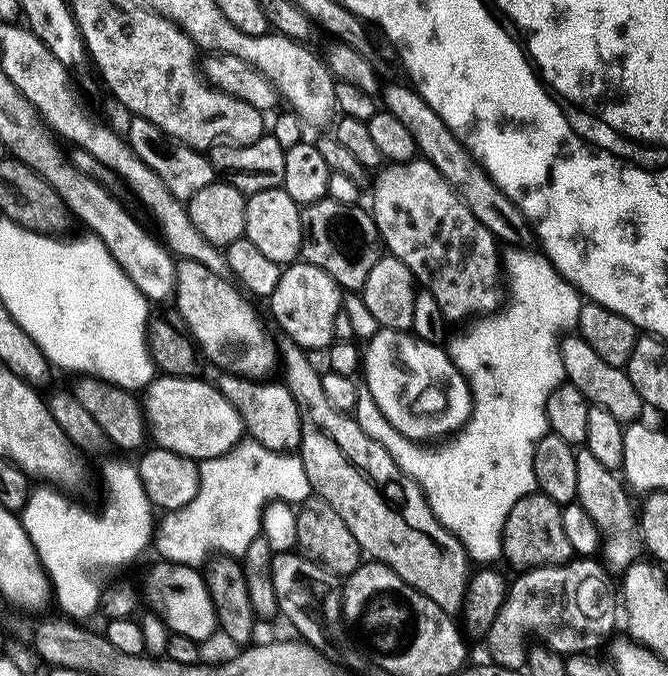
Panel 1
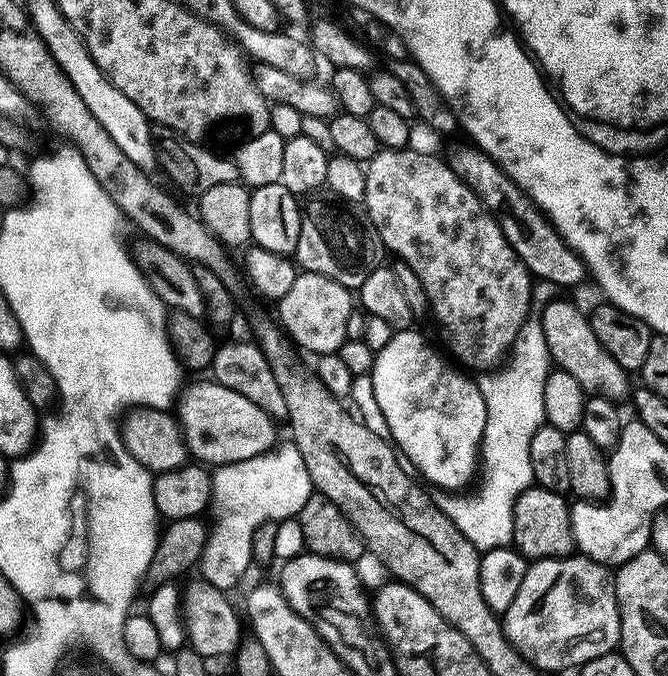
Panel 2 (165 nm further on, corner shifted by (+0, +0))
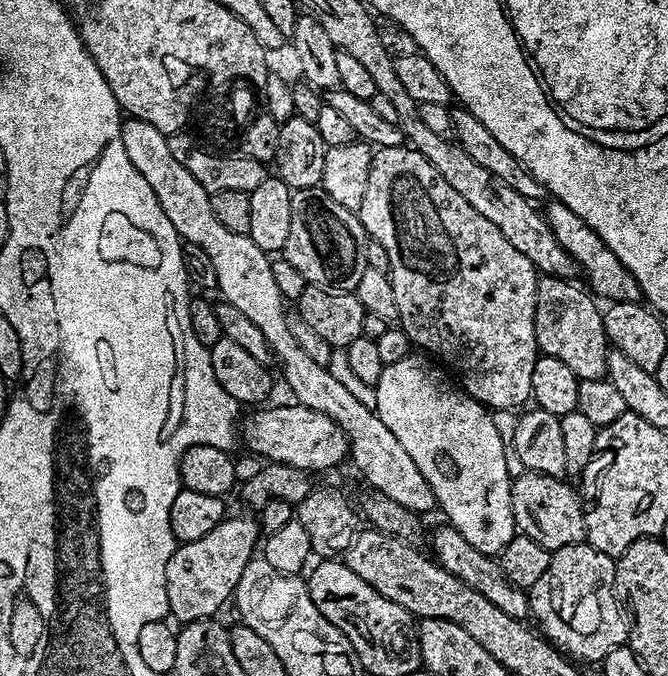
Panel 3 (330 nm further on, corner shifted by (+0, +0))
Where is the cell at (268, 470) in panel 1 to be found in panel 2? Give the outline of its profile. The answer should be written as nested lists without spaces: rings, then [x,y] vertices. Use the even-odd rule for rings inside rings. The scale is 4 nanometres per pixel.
[[[288,446],[288,449],[281,447],[280,449],[270,451],[265,453],[262,456],[255,456],[254,458],[246,458],[242,462],[230,462],[229,464],[221,464],[219,467],[215,469],[211,473],[212,478],[212,502],[211,507],[216,508],[216,520],[221,524],[222,527],[211,533],[208,538],[208,545],[204,548],[204,552],[201,553],[198,568],[201,568],[204,571],[203,579],[207,581],[207,583],[211,584],[213,588],[220,589],[221,592],[228,594],[231,593],[231,588],[236,588],[240,584],[240,579],[244,576],[244,571],[247,570],[248,564],[251,565],[253,563],[252,553],[249,551],[252,547],[252,535],[254,534],[254,530],[259,526],[259,524],[264,524],[267,520],[274,521],[282,521],[282,520],[290,520],[296,517],[299,517],[300,511],[302,510],[302,506],[306,506],[306,502],[311,496],[314,495],[314,489],[312,486],[312,479],[310,478],[310,470],[306,470],[306,462],[302,462],[302,454],[295,448],[295,446]]]

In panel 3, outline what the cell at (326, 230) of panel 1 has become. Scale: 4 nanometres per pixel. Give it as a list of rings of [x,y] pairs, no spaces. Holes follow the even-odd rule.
[[[322,187],[297,188],[292,193],[290,238],[283,259],[302,273],[305,282],[332,292],[355,292],[362,274],[370,267],[370,237],[355,211],[339,205]]]

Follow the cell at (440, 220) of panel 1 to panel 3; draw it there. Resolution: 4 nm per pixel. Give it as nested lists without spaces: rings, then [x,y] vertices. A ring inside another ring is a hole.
[[[407,146],[381,148],[373,155],[370,182],[366,182],[365,198],[358,215],[369,237],[380,243],[388,259],[386,271],[392,277],[394,302],[398,302],[398,326],[413,345],[433,357],[440,356],[441,365],[452,367],[460,375],[459,387],[485,408],[523,409],[532,394],[534,362],[538,355],[538,273],[530,258],[514,250],[506,234],[502,234],[490,218],[482,218],[422,154]]]

